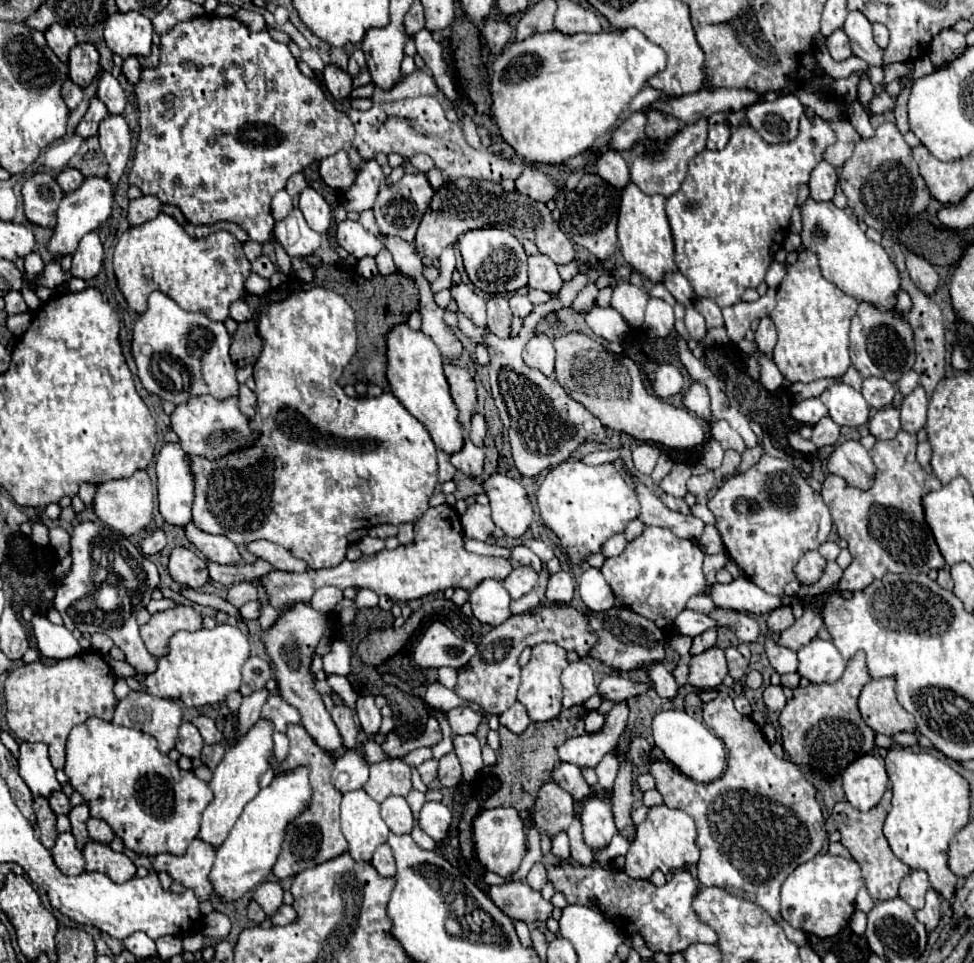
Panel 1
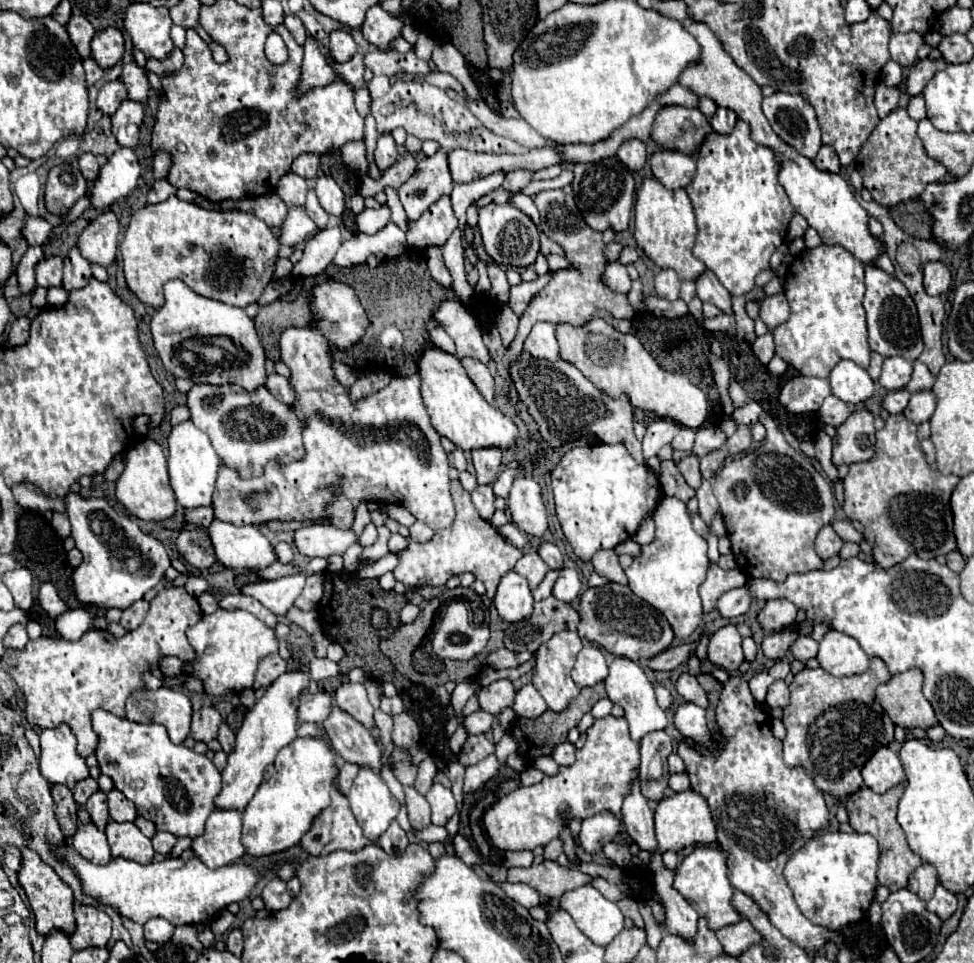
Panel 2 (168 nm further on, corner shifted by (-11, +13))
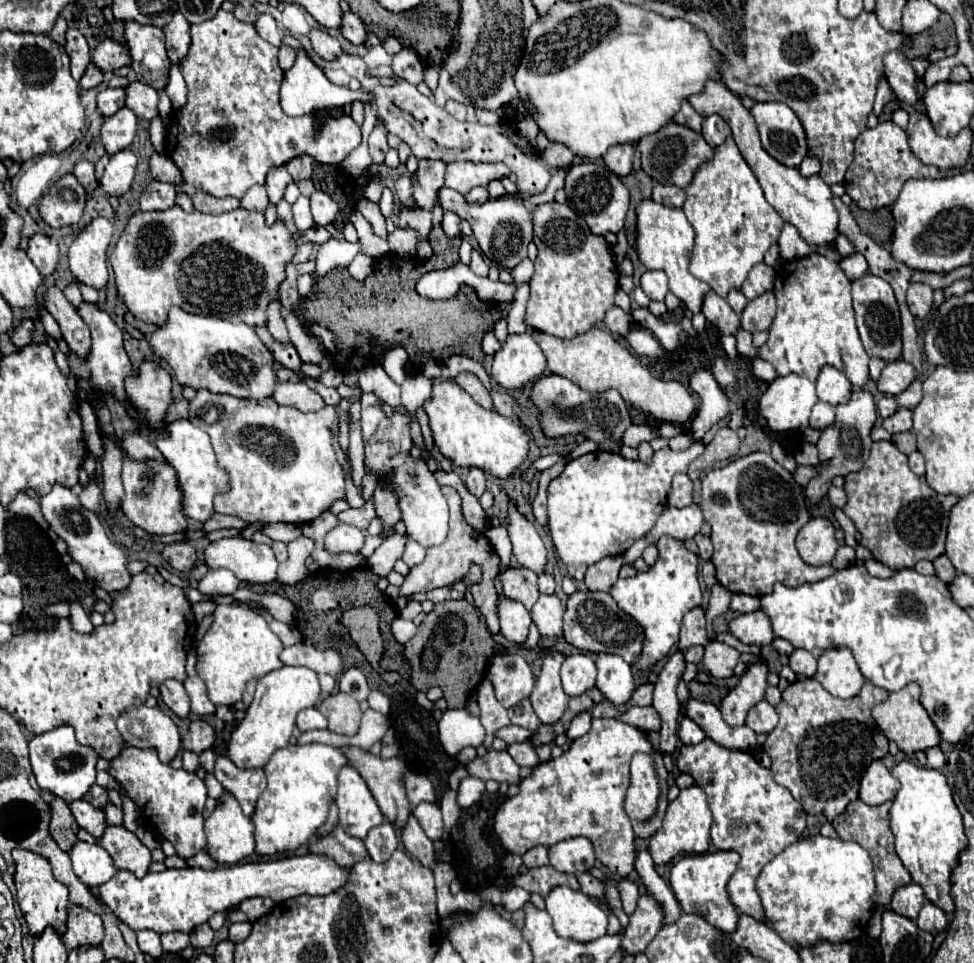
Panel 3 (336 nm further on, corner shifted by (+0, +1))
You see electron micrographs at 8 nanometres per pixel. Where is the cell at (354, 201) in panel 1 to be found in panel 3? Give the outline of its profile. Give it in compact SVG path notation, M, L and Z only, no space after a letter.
M377 122L377 126L373 128L371 136L369 136L369 152L373 158L373 164L383 164L385 152L389 150L387 146L387 130L381 122Z

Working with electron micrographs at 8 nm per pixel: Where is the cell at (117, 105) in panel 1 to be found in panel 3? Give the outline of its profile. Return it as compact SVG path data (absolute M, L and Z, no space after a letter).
M135 80L125 88L125 92L127 92L127 108L131 108L141 120L151 122L155 116L159 116L157 110L159 94L155 88Z

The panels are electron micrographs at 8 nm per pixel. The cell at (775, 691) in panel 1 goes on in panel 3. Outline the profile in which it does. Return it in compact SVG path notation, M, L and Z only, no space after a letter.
M761 700L749 710L745 724L755 734L769 734L777 726L777 712L767 700Z

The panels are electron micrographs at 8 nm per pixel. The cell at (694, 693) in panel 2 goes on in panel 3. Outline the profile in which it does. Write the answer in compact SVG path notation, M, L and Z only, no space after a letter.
M689 700L685 712L705 730L705 734L713 742L727 750L753 750L757 746L757 736L753 734L753 730L749 730L747 726L731 728L729 724L725 724L715 704Z

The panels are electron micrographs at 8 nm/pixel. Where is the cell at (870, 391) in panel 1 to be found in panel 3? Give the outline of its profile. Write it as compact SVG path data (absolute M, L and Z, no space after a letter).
M893 360L889 362L883 372L881 378L877 380L877 388L883 394L891 394L897 396L901 394L913 380L917 378L917 370L913 368L913 364L905 362L905 360Z

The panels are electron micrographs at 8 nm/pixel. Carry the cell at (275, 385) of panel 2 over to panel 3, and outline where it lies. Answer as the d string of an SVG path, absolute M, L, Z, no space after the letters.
M283 382L277 386L277 390L273 392L273 400L277 404L285 404L285 406L293 406L301 412L309 412L309 410L319 410L325 406L323 398L319 392L315 392L313 388L309 388L305 382Z

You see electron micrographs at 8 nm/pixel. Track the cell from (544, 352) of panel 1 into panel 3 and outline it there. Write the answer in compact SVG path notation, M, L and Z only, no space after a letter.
M531 330L523 334L509 334L507 340L493 356L491 378L507 388L521 388L543 374L547 360L531 336Z

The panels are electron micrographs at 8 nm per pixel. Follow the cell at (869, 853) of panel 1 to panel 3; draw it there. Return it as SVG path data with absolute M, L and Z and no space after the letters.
M853 800L847 806L847 810L837 820L833 820L833 826L841 838L855 840L871 854L873 866L875 866L875 884L877 884L877 890L873 894L873 902L879 906L887 906L891 902L893 892L899 886L907 886L911 882L911 876L905 870L905 866L899 860L895 846L893 846L893 834L889 830L889 808L891 808L891 802L879 804L879 806L867 806L861 800Z

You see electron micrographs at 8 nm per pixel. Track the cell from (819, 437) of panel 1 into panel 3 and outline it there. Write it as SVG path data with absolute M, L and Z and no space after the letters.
M817 402L813 406L811 418L809 418L809 426L815 430L823 430L825 426L831 426L835 418L835 406L827 404L827 402Z

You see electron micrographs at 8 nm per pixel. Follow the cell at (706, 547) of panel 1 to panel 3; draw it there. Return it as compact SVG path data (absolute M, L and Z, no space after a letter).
M733 594L733 600L731 600L731 610L735 612L755 612L759 610L761 604L759 604L759 598L755 596L747 596L747 594Z

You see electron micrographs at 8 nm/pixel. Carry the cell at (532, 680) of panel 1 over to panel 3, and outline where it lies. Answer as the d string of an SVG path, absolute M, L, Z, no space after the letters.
M559 652L543 660L541 674L537 676L537 686L529 698L535 714L543 724L557 722L569 704L569 696L563 692L561 678L559 678L559 668L563 660L565 656Z

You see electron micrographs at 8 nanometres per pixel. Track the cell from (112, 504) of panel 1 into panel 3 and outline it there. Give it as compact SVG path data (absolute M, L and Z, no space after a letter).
M123 456L123 486L125 500L121 502L121 510L135 526L157 536L189 530L187 516L183 514L183 492L179 488L177 472L169 464L161 464L157 460L133 462Z

